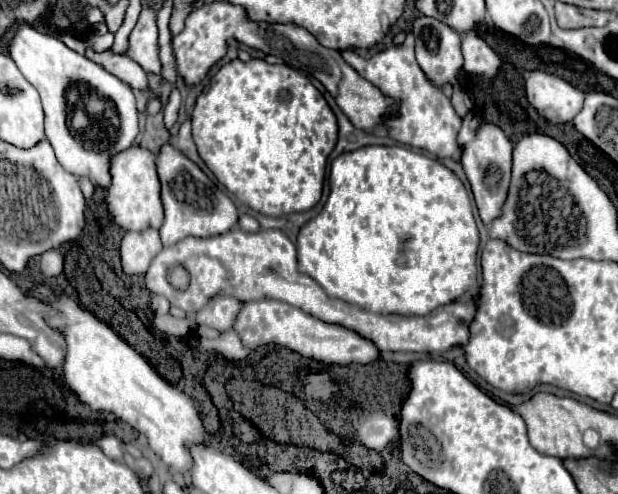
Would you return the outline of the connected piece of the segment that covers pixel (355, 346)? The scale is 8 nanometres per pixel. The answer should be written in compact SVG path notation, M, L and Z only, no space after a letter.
M279 300L247 302L241 310L241 314L237 316L237 322L233 324L233 328L239 332L241 340L253 350L263 344L279 344L279 346L291 348L307 358L315 358L325 366L351 364L351 362L371 364L379 358L379 348L371 340L357 334L355 330L349 330L339 324L327 324L311 314L305 314L303 310L299 310L287 302L279 302Z

